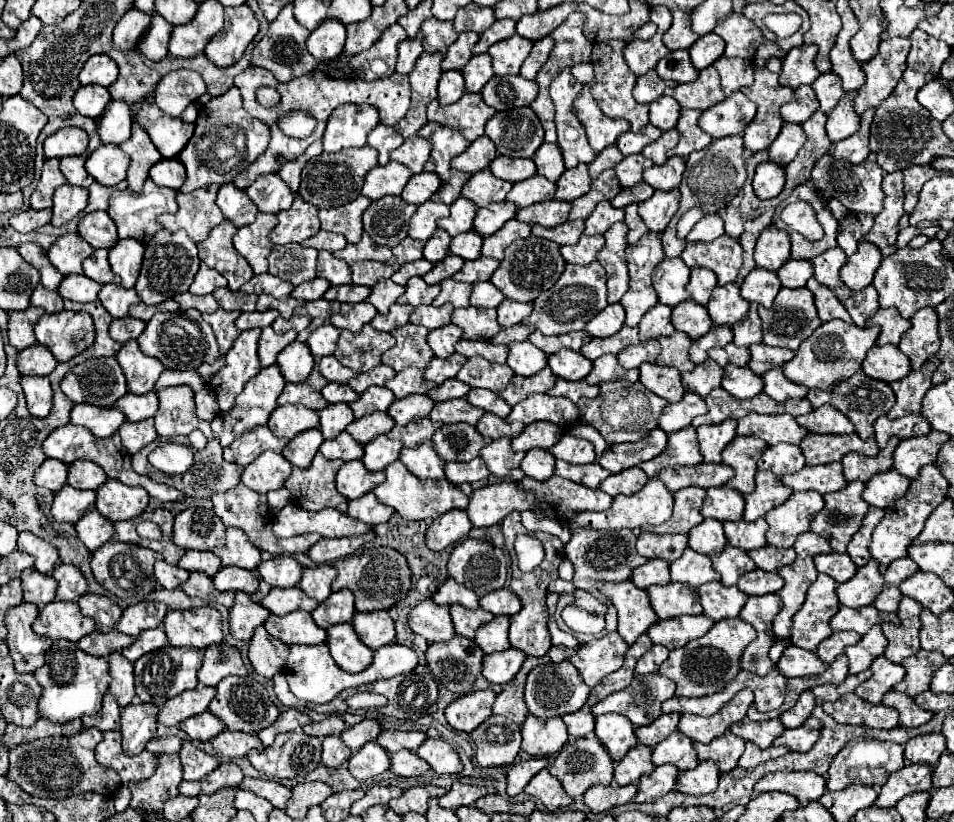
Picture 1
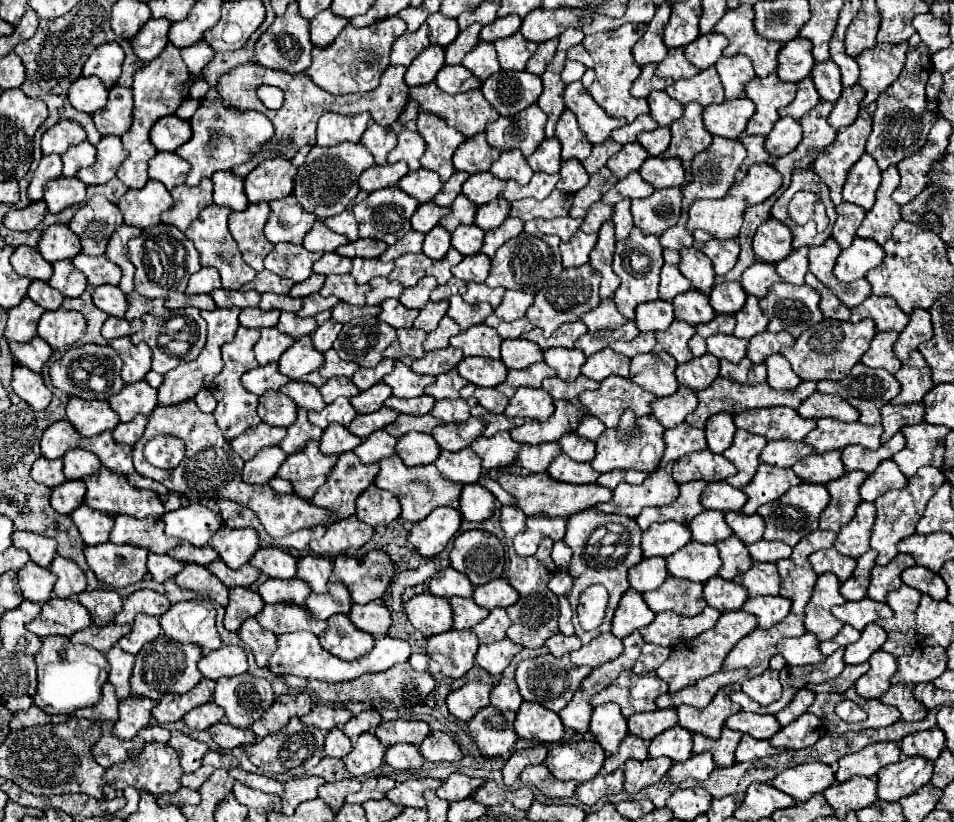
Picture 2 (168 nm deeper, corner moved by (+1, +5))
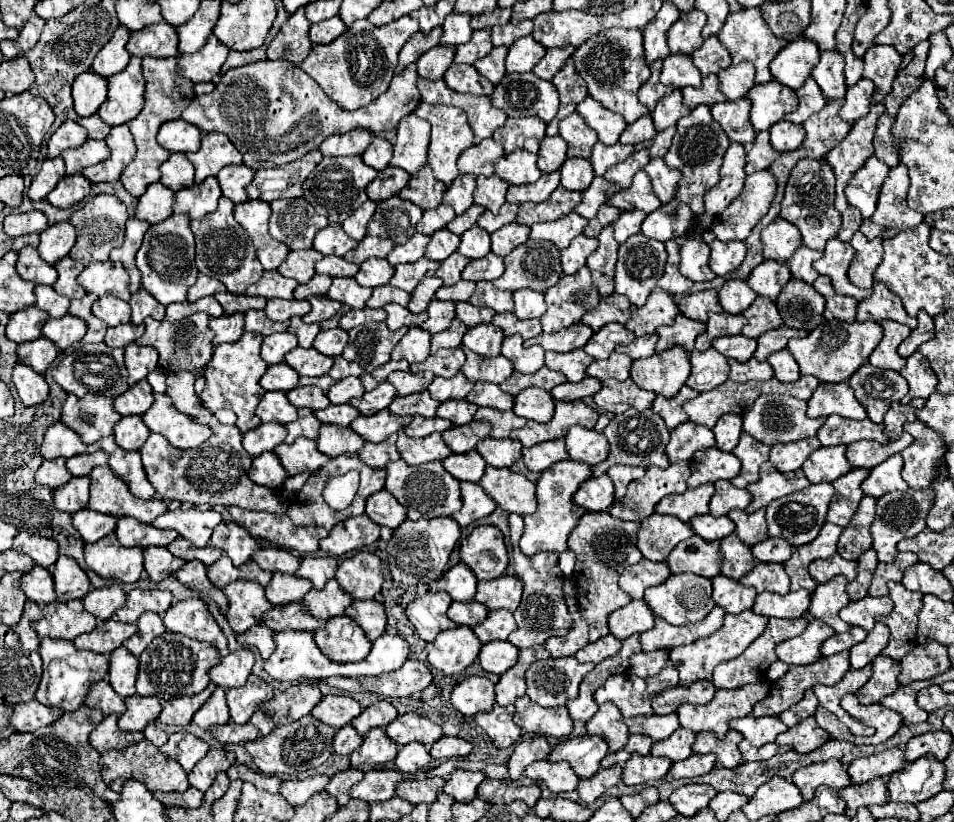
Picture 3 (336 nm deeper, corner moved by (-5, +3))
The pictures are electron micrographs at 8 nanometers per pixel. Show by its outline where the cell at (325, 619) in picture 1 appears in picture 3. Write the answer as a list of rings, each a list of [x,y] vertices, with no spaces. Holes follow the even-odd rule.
[[[335,579],[327,581],[323,591],[311,589],[303,597],[303,605],[309,609],[309,613],[317,619],[323,619],[323,621],[343,615],[351,603],[353,603],[353,597],[347,591],[343,591]]]

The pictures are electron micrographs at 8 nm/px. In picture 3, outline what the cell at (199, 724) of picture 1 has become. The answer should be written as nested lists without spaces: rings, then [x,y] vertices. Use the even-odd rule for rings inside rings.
[[[217,687],[211,695],[211,699],[195,713],[193,723],[201,729],[209,729],[215,725],[229,723],[229,707],[225,703],[225,689]]]

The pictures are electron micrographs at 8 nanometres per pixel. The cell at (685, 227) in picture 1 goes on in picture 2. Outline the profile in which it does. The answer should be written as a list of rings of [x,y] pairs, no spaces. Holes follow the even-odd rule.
[[[769,163],[753,165],[741,181],[735,181],[735,185],[729,189],[724,198],[719,200],[701,199],[693,203],[693,207],[689,211],[687,229],[690,231],[702,229],[707,233],[711,233],[713,239],[735,239],[739,235],[745,209],[749,205],[763,203],[779,187],[781,187],[781,175],[777,173],[777,169],[773,169],[773,165],[769,165]]]

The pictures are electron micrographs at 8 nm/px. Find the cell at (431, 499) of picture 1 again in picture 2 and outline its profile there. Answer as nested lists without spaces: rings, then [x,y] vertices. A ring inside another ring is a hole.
[[[397,455],[387,457],[387,459],[381,459],[379,465],[381,465],[381,471],[379,471],[377,479],[375,479],[375,485],[377,485],[379,489],[391,491],[391,493],[399,499],[399,503],[401,503],[401,517],[403,517],[405,521],[417,523],[417,521],[425,519],[425,517],[427,517],[435,507],[439,507],[439,505],[453,507],[453,509],[459,507],[459,495],[461,495],[463,485],[441,477],[441,473],[439,473],[439,469],[437,469],[435,465],[407,467]]]

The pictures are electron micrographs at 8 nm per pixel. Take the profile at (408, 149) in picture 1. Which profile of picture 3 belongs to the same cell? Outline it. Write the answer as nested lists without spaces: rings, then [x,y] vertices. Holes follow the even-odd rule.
[[[415,113],[403,117],[397,125],[395,151],[391,159],[391,167],[401,167],[407,173],[415,175],[421,167],[427,165],[427,149],[429,149],[429,123],[419,119]]]

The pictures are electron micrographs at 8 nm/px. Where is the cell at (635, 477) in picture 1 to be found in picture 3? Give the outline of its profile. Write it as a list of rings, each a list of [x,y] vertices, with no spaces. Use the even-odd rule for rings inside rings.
[[[615,465],[615,467],[611,467],[611,469],[607,471],[607,475],[609,475],[609,479],[611,479],[613,485],[615,485],[615,497],[617,497],[617,501],[619,501],[619,499],[625,495],[627,485],[629,485],[631,481],[635,481],[635,479],[641,479],[641,477],[645,475],[645,469],[643,469],[643,467]]]

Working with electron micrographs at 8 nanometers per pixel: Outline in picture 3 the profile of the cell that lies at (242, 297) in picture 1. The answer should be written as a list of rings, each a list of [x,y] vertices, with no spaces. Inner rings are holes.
[[[217,293],[215,299],[221,303],[227,315],[245,313],[249,309],[265,309],[267,299],[263,297],[249,297],[249,295],[233,295],[233,293]]]

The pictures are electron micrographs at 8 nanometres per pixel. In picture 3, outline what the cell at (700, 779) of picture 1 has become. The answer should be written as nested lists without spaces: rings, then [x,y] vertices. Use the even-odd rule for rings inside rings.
[[[691,755],[687,761],[677,761],[669,769],[671,779],[683,779],[683,777],[699,777],[709,773],[715,767],[715,755]]]

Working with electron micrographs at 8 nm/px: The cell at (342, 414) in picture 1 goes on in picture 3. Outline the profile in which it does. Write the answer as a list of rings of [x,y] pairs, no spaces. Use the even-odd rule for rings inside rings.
[[[329,405],[327,409],[323,411],[315,411],[315,417],[321,421],[321,423],[329,423],[329,425],[343,425],[343,427],[349,427],[357,417],[359,417],[359,411],[353,407],[353,405]]]

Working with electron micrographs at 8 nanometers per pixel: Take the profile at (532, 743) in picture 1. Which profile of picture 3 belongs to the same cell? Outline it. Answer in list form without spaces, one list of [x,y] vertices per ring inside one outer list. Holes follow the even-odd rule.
[[[527,695],[519,697],[515,701],[515,707],[517,707],[517,713],[513,717],[515,723],[531,735],[565,739],[573,731],[573,721],[567,713],[567,707],[547,709],[547,707],[533,703]]]

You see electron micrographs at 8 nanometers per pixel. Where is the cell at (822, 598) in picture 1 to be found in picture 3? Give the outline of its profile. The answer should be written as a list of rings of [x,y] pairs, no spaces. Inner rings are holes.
[[[839,575],[833,577],[831,581],[827,581],[815,589],[811,605],[809,605],[809,613],[815,619],[821,619],[829,627],[833,627],[835,633],[845,633],[851,627],[839,619],[839,611],[849,603],[845,585],[847,585],[845,577],[839,577]]]

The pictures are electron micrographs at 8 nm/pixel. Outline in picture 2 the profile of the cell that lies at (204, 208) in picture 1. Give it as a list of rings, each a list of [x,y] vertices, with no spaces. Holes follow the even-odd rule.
[[[205,177],[197,187],[187,187],[187,185],[177,185],[171,191],[173,197],[173,209],[161,213],[161,221],[167,225],[177,227],[179,231],[185,231],[193,219],[201,213],[201,209],[209,207],[213,203],[213,183],[209,177]]]

